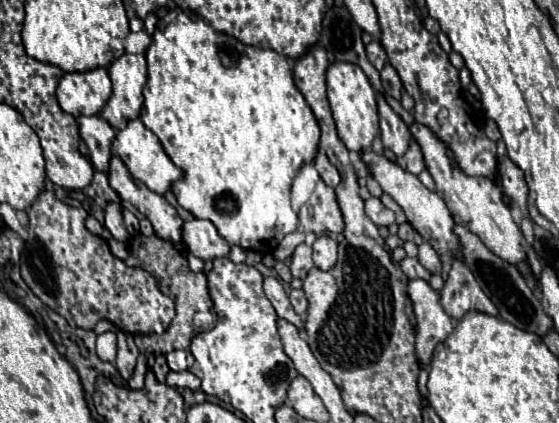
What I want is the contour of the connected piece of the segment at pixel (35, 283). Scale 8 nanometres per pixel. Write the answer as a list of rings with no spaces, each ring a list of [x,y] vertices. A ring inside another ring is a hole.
[[[45,189],[39,193],[37,201],[27,209],[29,215],[29,237],[25,241],[25,247],[21,251],[21,277],[27,283],[27,287],[53,311],[57,311],[61,317],[67,319],[71,327],[81,327],[81,329],[93,329],[97,321],[107,319],[113,325],[117,325],[121,331],[131,333],[131,335],[147,335],[147,333],[157,333],[161,335],[169,323],[175,317],[175,305],[173,301],[163,295],[157,287],[157,281],[145,273],[143,269],[129,269],[121,259],[115,259],[107,247],[107,243],[99,237],[93,235],[91,231],[85,229],[85,209],[75,209],[55,197],[51,189]],[[95,257],[101,257],[103,269],[97,269],[93,263]]]

